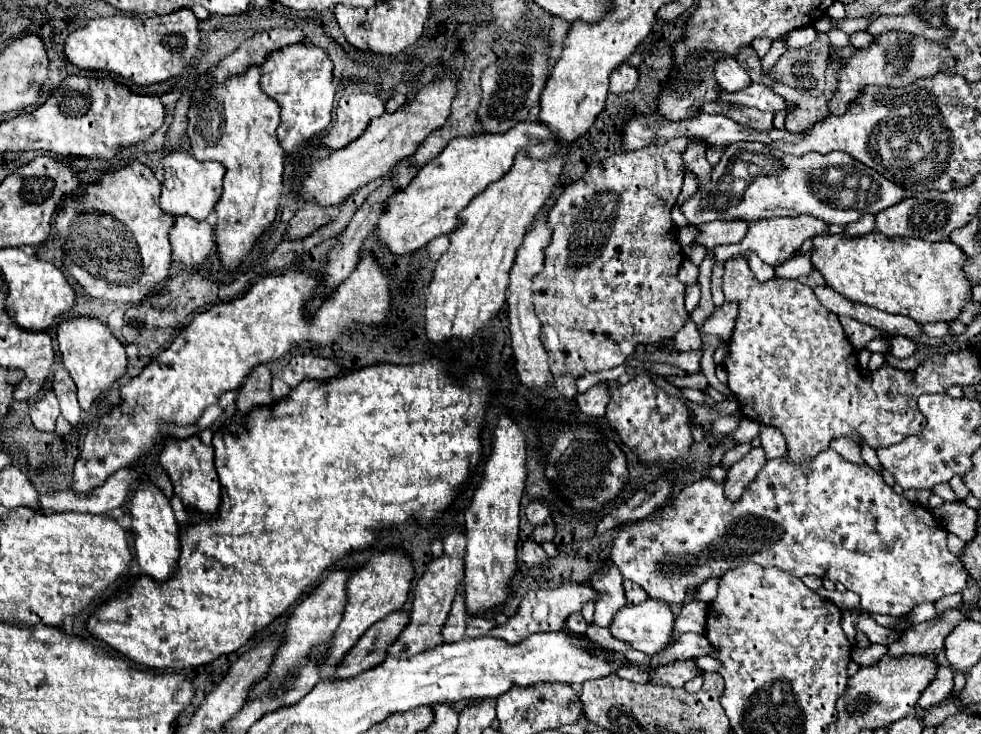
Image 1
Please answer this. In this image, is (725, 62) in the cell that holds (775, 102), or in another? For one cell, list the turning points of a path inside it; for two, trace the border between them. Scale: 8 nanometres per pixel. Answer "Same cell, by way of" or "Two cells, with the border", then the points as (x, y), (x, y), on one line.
Two cells, with the border (719, 88), (724, 88), (726, 89), (726, 91), (729, 92), (739, 92), (740, 89), (748, 88), (748, 85), (751, 85), (753, 82)

